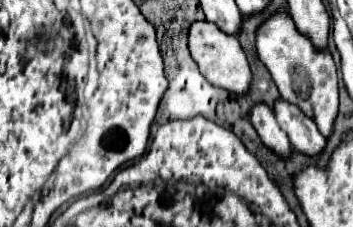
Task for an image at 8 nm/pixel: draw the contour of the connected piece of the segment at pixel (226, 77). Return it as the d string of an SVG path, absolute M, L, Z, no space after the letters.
M194 21L190 25L190 31L188 31L188 49L190 49L190 55L192 59L196 61L200 73L216 87L224 87L232 93L246 93L248 87L250 87L250 67L248 67L248 61L246 61L246 55L238 43L238 39L234 35L228 35L224 33L222 29L218 29L214 23L210 21Z

